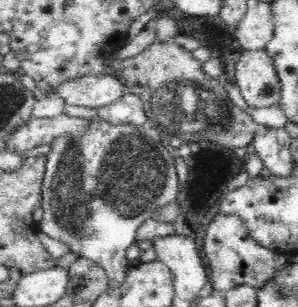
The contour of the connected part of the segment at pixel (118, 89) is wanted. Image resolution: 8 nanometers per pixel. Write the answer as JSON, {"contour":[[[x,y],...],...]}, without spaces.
{"contour":[[[106,73],[64,82],[56,94],[60,94],[69,105],[98,108],[116,103],[126,92],[126,85],[116,73]]]}

